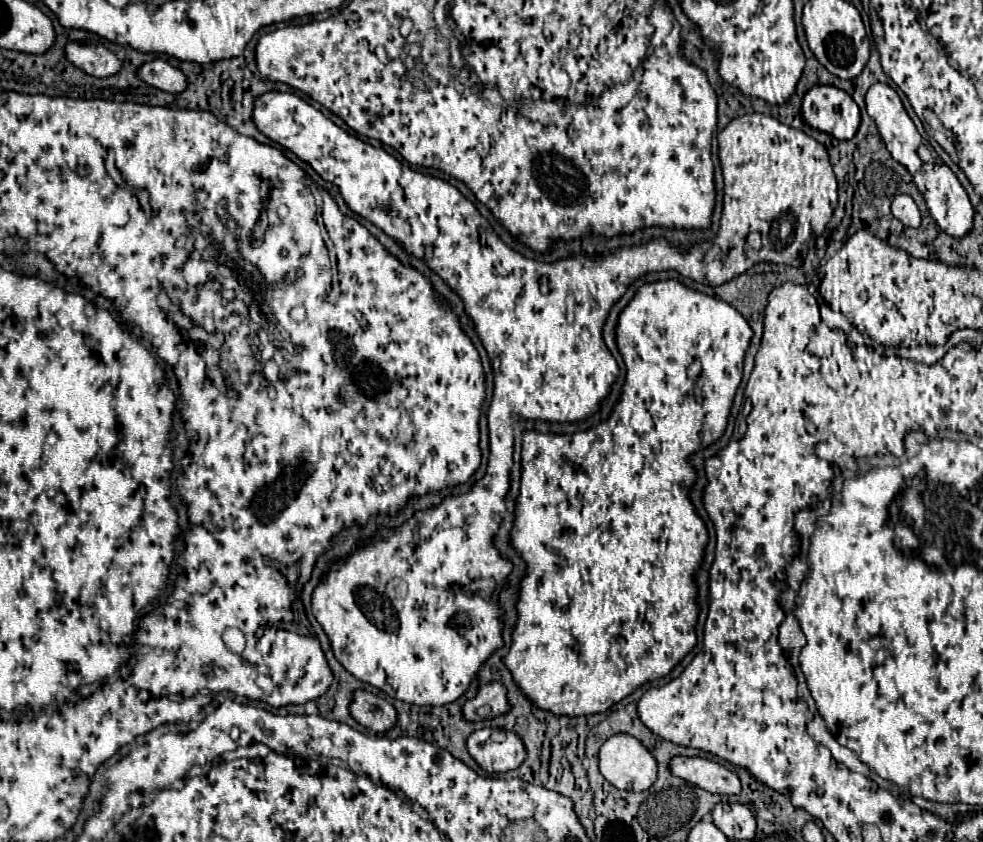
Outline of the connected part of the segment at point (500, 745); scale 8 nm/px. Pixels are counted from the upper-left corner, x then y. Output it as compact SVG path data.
M475 730L467 738L467 750L473 760L489 774L509 772L525 760L525 746L521 738L507 730Z

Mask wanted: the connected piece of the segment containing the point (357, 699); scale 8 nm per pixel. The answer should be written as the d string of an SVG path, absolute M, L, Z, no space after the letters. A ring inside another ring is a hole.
M365 690L353 692L349 712L361 726L365 726L377 734L387 732L397 722L395 708L389 702L385 702L383 698L375 696L371 692L365 692Z

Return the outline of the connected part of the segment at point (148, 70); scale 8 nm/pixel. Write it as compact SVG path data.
M151 60L151 62L145 62L139 70L137 70L137 76L153 86L153 88L159 88L159 90L165 90L165 92L183 92L185 86L187 86L187 78L185 74L179 70L179 68L173 68L169 62L165 60Z

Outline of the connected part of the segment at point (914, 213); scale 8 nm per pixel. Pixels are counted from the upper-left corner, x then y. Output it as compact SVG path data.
M905 194L895 196L895 200L891 202L891 212L893 212L893 216L895 216L897 220L901 220L905 226L917 228L919 222L921 222L919 208L917 208L917 204L913 202L911 196L905 196Z

